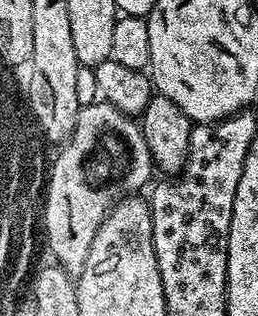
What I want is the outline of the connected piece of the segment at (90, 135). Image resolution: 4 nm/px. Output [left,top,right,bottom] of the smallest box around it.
[46,101,155,277]

